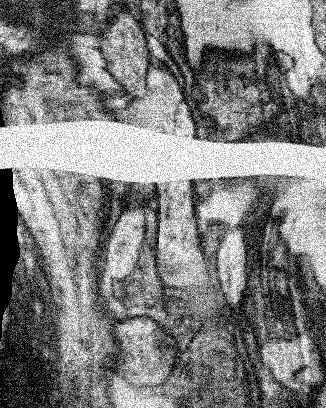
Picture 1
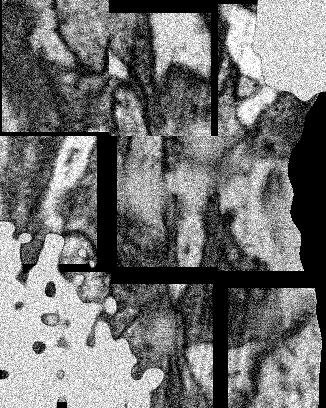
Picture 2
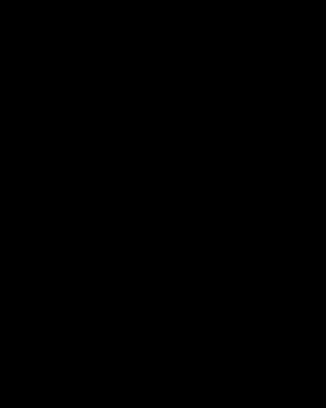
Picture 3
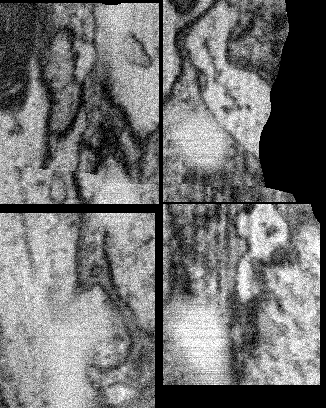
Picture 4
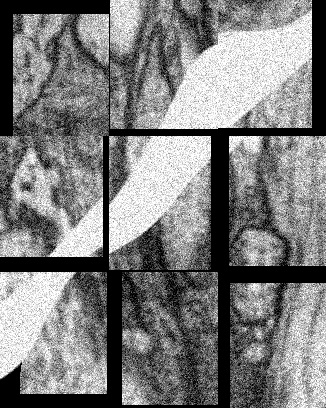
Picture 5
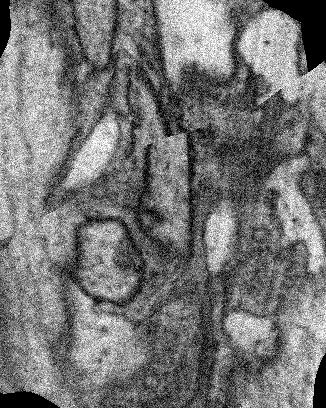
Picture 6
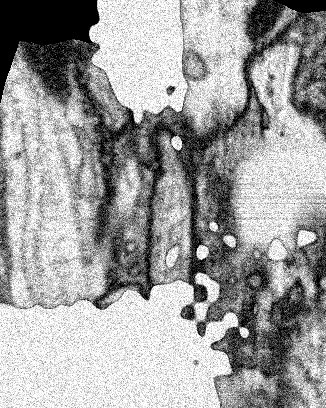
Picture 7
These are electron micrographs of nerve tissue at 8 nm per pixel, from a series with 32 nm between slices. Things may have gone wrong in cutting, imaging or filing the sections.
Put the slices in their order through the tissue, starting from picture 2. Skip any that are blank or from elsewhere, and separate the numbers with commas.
2, 1, 6, 7, 5, 4

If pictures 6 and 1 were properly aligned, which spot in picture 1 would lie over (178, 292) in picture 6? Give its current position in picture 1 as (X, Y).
(204, 328)

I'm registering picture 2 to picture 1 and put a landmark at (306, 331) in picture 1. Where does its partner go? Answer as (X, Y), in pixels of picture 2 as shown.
(247, 342)

